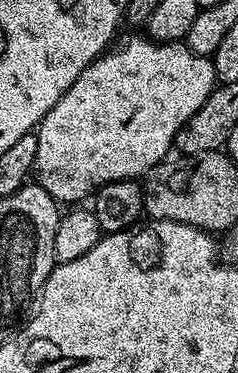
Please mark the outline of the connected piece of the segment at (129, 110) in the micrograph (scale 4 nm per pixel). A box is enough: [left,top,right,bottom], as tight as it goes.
[33,38,216,206]

